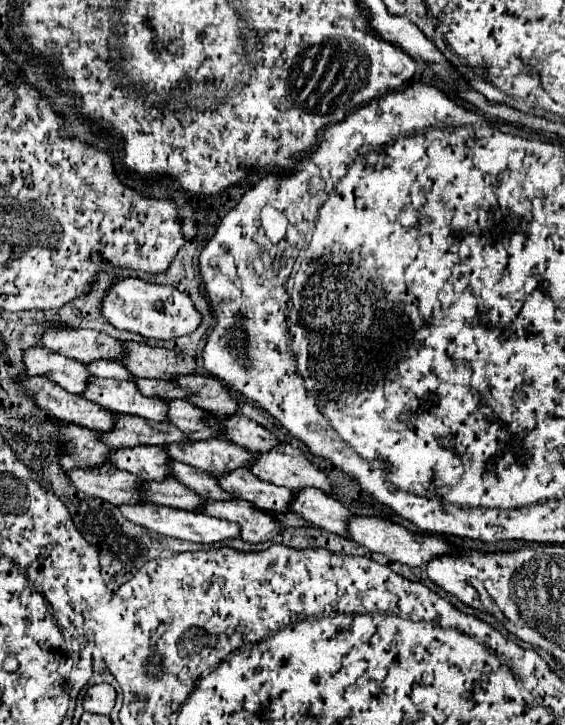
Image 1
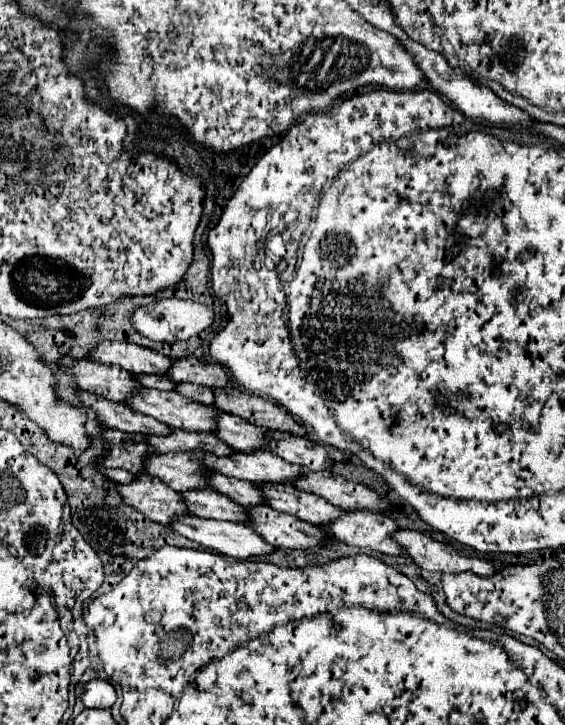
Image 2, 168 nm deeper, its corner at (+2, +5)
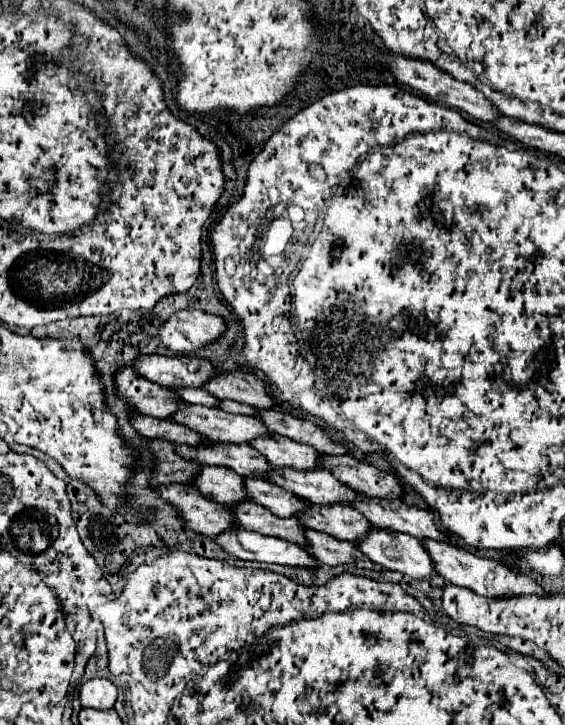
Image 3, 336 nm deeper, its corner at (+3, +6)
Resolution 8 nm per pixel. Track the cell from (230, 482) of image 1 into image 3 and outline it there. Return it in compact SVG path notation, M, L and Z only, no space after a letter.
M311 506L311 514L303 514L299 522L347 542L363 540L371 530L371 522L351 506Z

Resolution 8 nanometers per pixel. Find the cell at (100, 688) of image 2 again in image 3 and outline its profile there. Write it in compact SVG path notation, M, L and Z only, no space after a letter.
M93 678L81 686L79 700L83 708L113 708L117 700L117 688L109 680Z

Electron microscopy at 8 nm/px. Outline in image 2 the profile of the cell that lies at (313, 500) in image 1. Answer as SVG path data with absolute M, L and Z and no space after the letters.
M368 509L344 511L340 517L330 521L328 529L336 539L340 539L346 545L372 549L386 555L404 553L404 549L400 549L398 543L390 539L390 533L396 531L398 525L386 513Z

